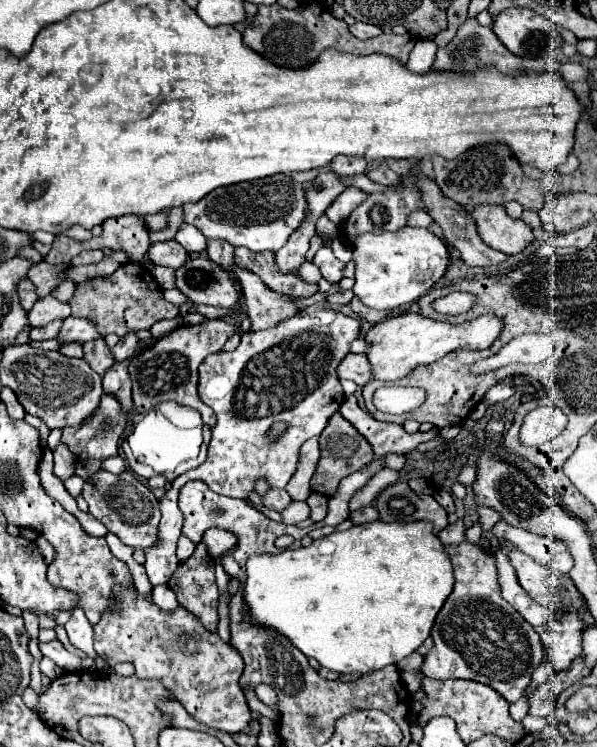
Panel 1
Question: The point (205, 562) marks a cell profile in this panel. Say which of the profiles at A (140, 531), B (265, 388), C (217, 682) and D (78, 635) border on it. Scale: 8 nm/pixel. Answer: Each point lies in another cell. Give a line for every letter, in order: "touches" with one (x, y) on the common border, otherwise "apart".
A: apart
B: touches (172, 573)
C: touches (197, 617)
D: apart

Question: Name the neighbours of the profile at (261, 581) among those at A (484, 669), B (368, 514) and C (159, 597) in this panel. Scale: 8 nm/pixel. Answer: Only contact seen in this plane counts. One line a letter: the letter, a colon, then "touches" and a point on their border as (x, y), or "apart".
A: touches (451, 590)
B: touches (367, 522)
C: apart

